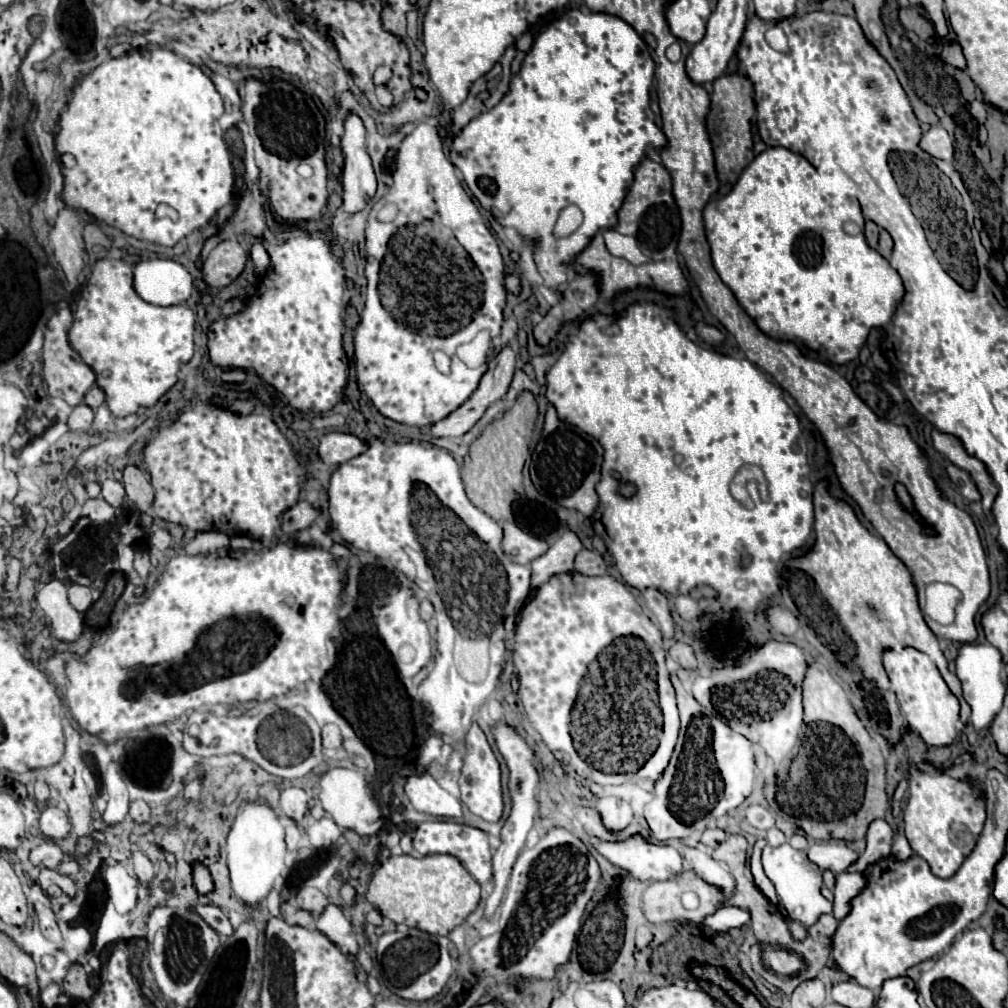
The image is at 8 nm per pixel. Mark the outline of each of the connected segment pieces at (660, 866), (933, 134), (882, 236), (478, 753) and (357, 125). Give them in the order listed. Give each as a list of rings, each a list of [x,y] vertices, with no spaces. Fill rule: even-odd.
[[[635,835],[623,843],[603,843],[597,839],[591,839],[595,849],[615,867],[623,869],[631,879],[635,881],[665,881],[665,877],[675,877],[675,873],[683,873],[683,857],[677,849],[667,845],[651,845],[643,837]]]
[[[931,127],[927,133],[923,133],[919,147],[929,153],[931,157],[943,159],[943,161],[953,161],[954,139],[943,129],[943,127]]]
[[[881,229],[881,231],[879,231],[879,247],[877,247],[877,251],[879,251],[885,259],[889,259],[891,249],[893,249],[893,241],[891,241],[891,237],[889,237],[889,233],[887,233],[885,229]]]
[[[473,725],[471,731],[467,733],[467,755],[465,755],[465,767],[459,777],[459,787],[461,787],[461,801],[471,813],[491,823],[497,823],[501,819],[505,809],[501,791],[501,767],[479,725]]]
[[[351,111],[345,117],[345,133],[341,137],[341,151],[345,157],[341,185],[343,185],[343,209],[357,213],[365,209],[375,195],[377,179],[365,145],[365,125],[361,117]]]

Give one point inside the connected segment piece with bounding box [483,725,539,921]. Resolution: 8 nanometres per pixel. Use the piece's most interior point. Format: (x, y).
(523, 778)

